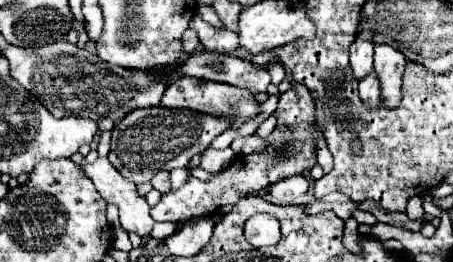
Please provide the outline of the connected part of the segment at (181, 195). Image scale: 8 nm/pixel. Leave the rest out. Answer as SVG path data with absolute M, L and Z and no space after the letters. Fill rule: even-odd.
M302 84L292 86L288 92L284 92L278 100L276 108L278 126L276 130L266 138L268 148L260 154L248 154L248 156L236 156L232 166L210 180L198 180L188 178L188 182L176 190L168 192L160 198L160 202L152 208L152 218L156 222L174 222L184 224L192 218L208 216L220 210L220 206L236 204L246 194L258 192L262 188L268 188L276 184L278 180L290 178L292 174L304 174L316 164L316 144L314 144L314 102L310 96L310 90ZM286 126L286 130L282 128Z

